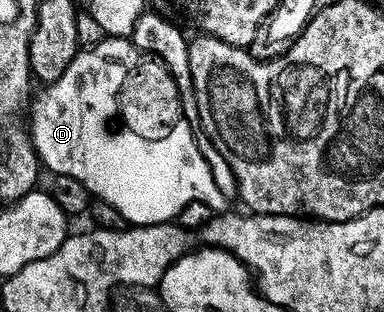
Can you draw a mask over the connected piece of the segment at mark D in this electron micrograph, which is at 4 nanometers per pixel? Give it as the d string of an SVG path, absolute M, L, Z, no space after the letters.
M105 36L104 40L96 45L90 45L77 51L70 67L66 67L66 71L62 71L62 75L58 75L58 79L47 82L41 88L44 90L40 94L37 92L31 98L30 132L32 134L32 146L36 148L36 154L40 156L41 166L47 172L49 169L49 174L65 173L74 179L78 179L78 183L86 186L93 198L110 203L110 207L118 207L118 211L129 226L162 225L175 222L179 218L182 207L186 207L186 203L194 203L195 201L200 201L213 214L219 215L225 212L229 208L230 199L226 195L222 195L222 191L218 191L218 186L210 175L210 167L206 167L206 159L202 155L202 151L198 151L196 146L197 134L194 132L194 126L183 117L181 111L177 84L174 83L171 75L163 66L141 67L140 57L142 58L141 50L133 45L129 38Z

